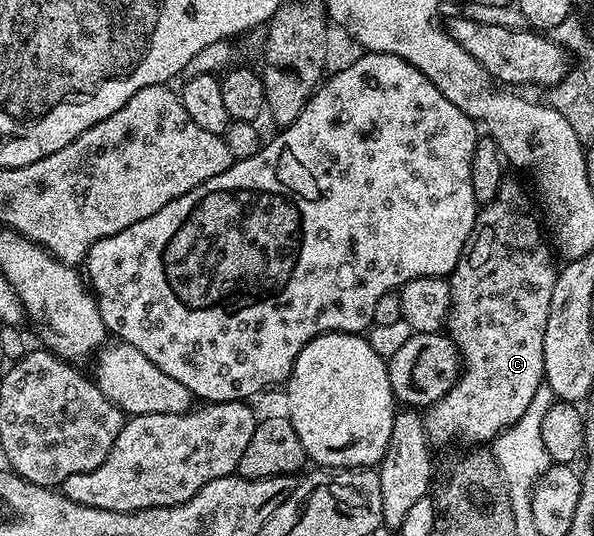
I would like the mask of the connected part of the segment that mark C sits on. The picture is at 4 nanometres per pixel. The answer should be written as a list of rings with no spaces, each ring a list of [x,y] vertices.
[[[506,188],[504,190],[504,193],[502,196],[498,197],[496,201],[492,201],[490,205],[484,206],[478,212],[477,214],[477,222],[475,223],[475,227],[473,228],[473,234],[469,236],[467,239],[467,243],[463,247],[463,251],[459,255],[459,263],[456,265],[455,268],[453,268],[452,273],[449,274],[447,280],[449,283],[449,286],[451,287],[451,303],[453,306],[449,309],[449,320],[447,322],[447,335],[449,338],[452,339],[453,342],[457,344],[457,352],[461,355],[461,373],[457,376],[457,381],[455,384],[451,387],[451,391],[447,391],[447,395],[443,395],[435,404],[428,406],[424,410],[423,413],[423,420],[425,422],[425,434],[429,436],[430,442],[434,446],[437,445],[465,445],[461,447],[481,447],[484,446],[486,443],[492,443],[496,441],[497,436],[500,435],[501,432],[504,431],[504,429],[507,429],[511,427],[514,423],[517,422],[519,419],[519,415],[523,415],[523,411],[527,411],[527,407],[531,407],[531,399],[535,399],[535,391],[539,391],[539,387],[542,385],[542,383],[545,380],[545,371],[544,371],[544,351],[543,351],[543,345],[544,345],[544,336],[546,334],[547,330],[547,315],[551,315],[551,291],[555,287],[555,279],[557,278],[558,272],[559,272],[559,265],[558,262],[553,262],[553,257],[555,258],[554,250],[551,248],[550,242],[547,240],[546,234],[545,237],[543,234],[541,234],[541,225],[542,222],[539,220],[537,222],[537,217],[533,213],[520,213],[520,209],[523,208],[525,205],[525,197],[523,194],[520,193],[517,189],[509,189]]]

